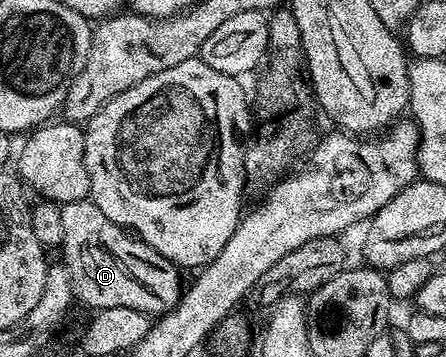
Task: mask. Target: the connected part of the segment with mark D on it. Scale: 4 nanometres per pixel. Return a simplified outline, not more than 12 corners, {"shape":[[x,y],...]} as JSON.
{"shape":[[91,198],[65,203],[62,262],[91,309],[163,316],[181,272]]}

